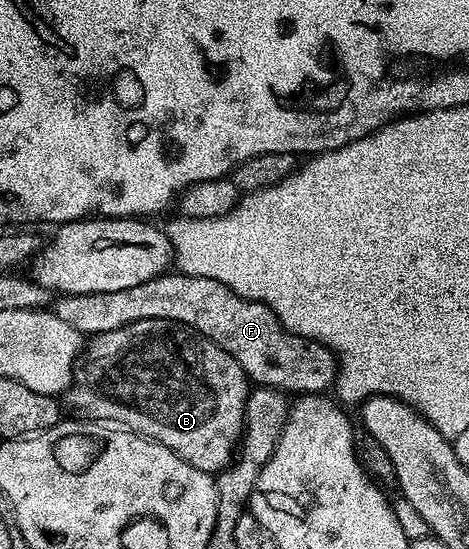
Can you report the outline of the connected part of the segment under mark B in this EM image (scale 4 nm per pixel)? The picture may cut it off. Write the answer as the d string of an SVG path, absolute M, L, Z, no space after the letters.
M140 319L116 331L96 333L89 338L74 370L74 379L64 394L64 409L80 421L109 423L139 433L168 447L180 459L200 471L217 475L234 460L242 440L244 411L252 382L244 367L216 343L178 321Z

